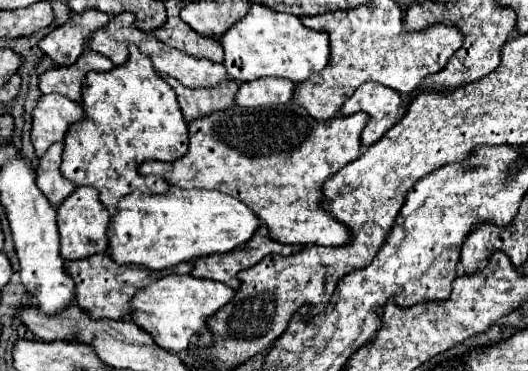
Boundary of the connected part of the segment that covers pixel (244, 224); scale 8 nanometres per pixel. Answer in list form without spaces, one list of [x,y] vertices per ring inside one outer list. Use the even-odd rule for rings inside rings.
[[[170,187],[164,195],[148,195],[134,191],[120,199],[116,207],[116,215],[112,217],[112,223],[108,227],[108,239],[110,239],[110,257],[116,259],[120,265],[140,265],[150,271],[162,271],[176,267],[182,261],[196,261],[198,257],[208,257],[216,253],[228,253],[244,243],[250,241],[250,237],[260,227],[260,219],[242,203],[226,193],[218,193],[216,189],[180,189]]]

